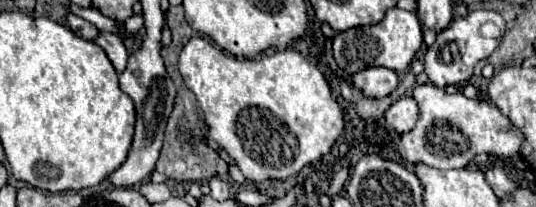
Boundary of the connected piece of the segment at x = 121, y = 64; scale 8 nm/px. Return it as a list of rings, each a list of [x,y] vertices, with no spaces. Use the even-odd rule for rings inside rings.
[[[100,33],[96,43],[106,51],[108,59],[116,67],[116,73],[122,73],[126,69],[126,63],[128,63],[128,51],[126,51],[122,39],[118,35],[112,35],[112,33]]]

